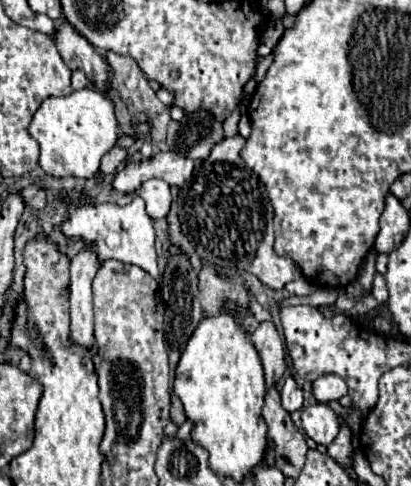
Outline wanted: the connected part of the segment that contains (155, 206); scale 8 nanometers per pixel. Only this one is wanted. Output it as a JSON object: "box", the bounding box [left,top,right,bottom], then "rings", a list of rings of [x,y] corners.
{"box":[139,178,171,220],"rings":[[[153,178],[147,180],[141,188],[139,188],[139,196],[145,200],[147,204],[147,214],[155,220],[155,218],[165,218],[169,214],[169,206],[171,206],[171,194],[169,194],[169,184]]]}

